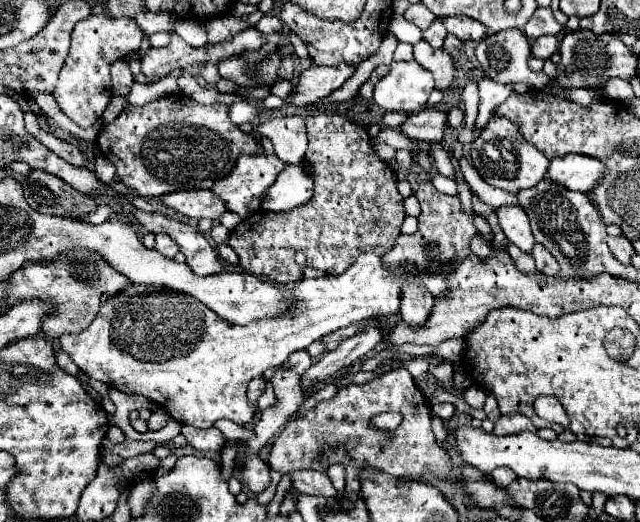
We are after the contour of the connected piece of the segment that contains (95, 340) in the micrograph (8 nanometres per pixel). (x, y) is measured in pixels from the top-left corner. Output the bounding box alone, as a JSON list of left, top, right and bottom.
[61,254,451,428]

